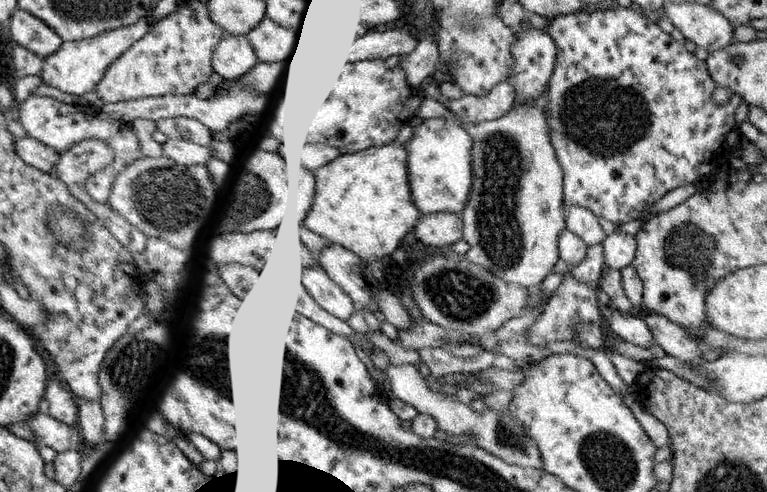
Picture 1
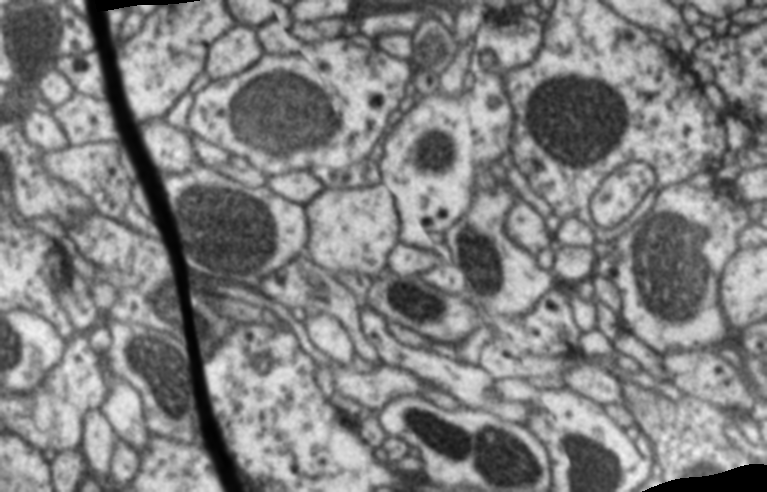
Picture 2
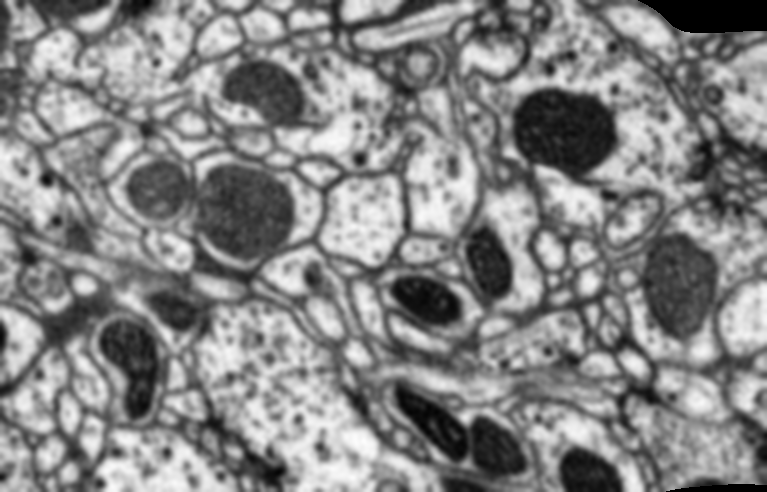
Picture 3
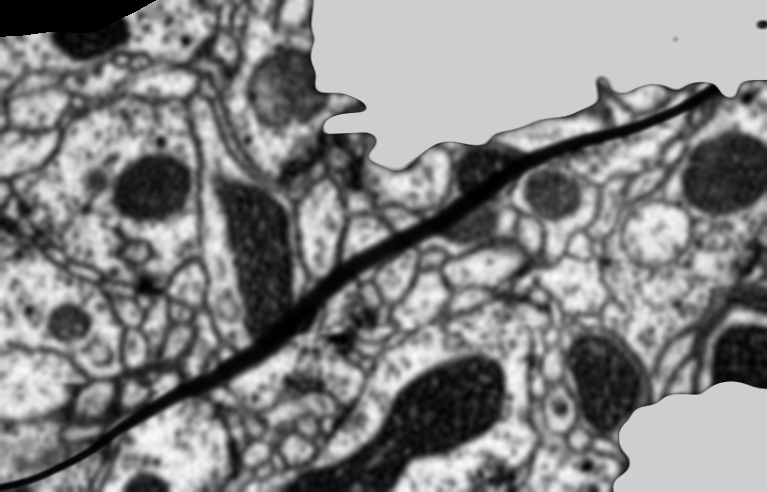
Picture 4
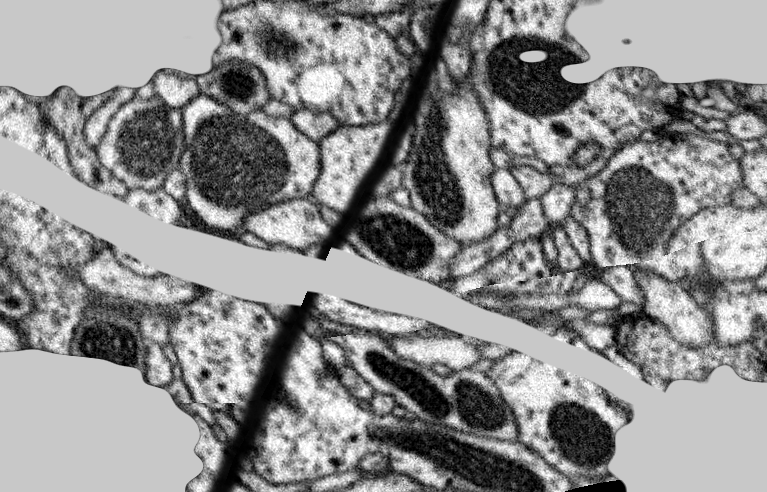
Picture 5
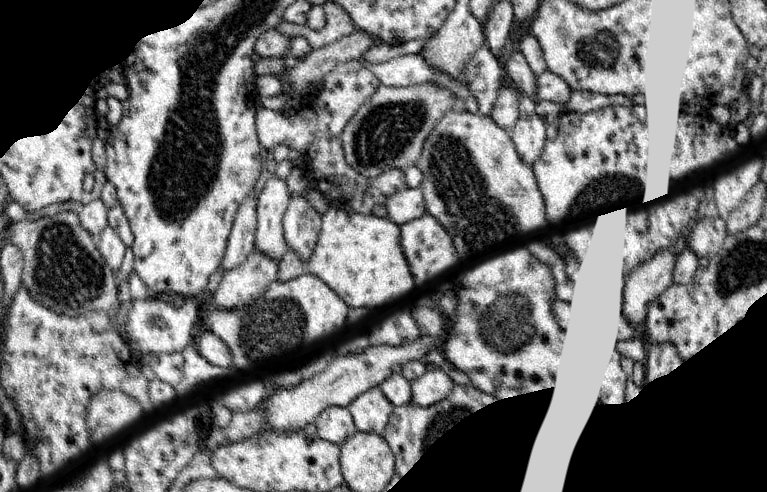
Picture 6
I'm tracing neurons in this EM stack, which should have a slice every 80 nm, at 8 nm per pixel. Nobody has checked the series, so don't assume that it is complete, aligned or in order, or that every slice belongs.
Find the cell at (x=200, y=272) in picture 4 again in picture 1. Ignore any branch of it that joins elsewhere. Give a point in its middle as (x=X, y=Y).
(x=580, y=221)

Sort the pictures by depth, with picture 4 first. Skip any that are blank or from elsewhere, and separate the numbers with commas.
4, 6, 1, 5, 3, 2

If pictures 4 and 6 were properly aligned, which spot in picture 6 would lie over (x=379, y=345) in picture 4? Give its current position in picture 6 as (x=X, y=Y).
(x=266, y=182)

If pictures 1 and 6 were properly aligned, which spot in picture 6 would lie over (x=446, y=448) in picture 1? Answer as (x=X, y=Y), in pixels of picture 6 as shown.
(x=267, y=14)

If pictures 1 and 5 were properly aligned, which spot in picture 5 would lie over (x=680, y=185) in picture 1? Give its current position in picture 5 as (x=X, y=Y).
(x=625, y=135)

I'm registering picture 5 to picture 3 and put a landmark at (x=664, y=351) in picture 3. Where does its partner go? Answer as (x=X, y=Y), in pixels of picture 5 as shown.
(x=661, y=277)

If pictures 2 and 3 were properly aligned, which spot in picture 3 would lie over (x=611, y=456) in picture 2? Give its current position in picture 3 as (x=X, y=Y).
(x=617, y=477)

